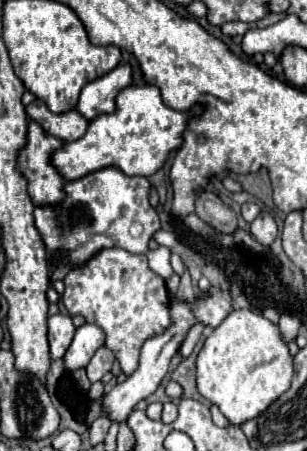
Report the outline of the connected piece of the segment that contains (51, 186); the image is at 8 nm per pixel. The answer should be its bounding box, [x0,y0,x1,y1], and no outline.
[18,119,64,205]

